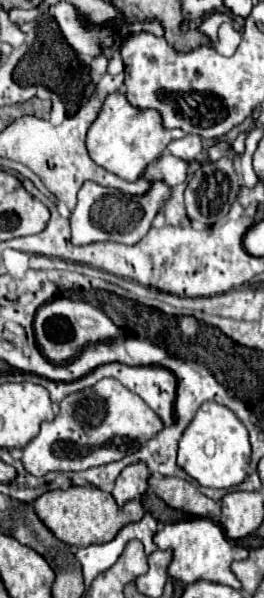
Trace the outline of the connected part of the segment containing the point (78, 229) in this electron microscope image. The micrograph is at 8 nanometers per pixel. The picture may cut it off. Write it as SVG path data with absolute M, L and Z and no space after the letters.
M162 179L152 181L150 189L144 195L122 195L112 191L110 187L102 187L94 181L86 181L78 191L78 203L72 211L72 243L74 245L90 245L98 241L116 241L124 245L136 245L150 229L152 219L160 213L160 209L170 199L170 185Z

